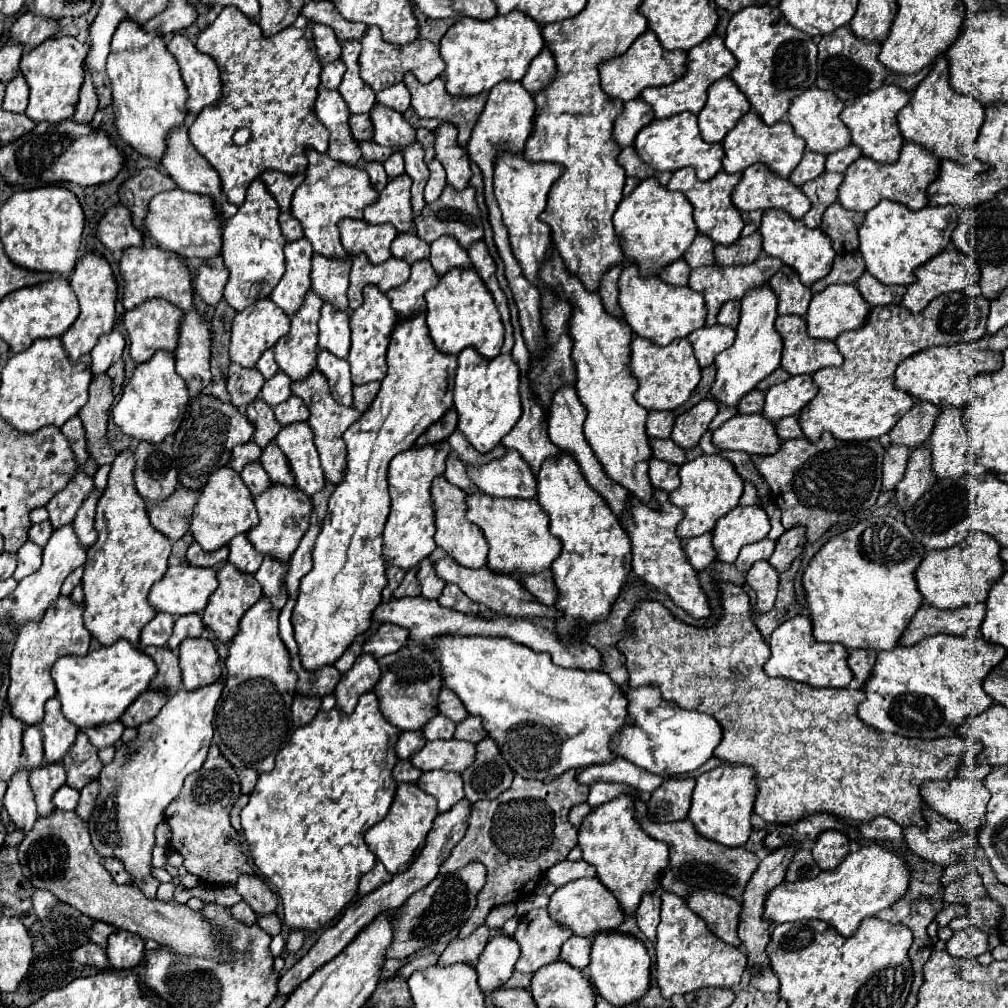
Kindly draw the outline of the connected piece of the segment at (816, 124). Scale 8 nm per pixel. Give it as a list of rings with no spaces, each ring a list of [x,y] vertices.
[[[813,88],[813,90],[803,92],[803,96],[799,96],[799,100],[793,100],[787,114],[789,114],[789,122],[795,128],[795,132],[807,142],[807,150],[829,156],[851,144],[851,134],[847,132],[847,126],[839,120],[839,114],[843,108],[845,108],[845,104],[833,92]]]

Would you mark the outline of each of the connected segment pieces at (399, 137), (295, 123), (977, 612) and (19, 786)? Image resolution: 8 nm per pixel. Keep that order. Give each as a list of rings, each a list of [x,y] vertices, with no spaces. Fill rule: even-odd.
[[[375,104],[369,116],[373,120],[373,128],[375,128],[373,140],[377,144],[389,146],[391,150],[403,150],[417,140],[415,128],[411,128],[409,122],[401,114],[391,112],[389,108],[379,108]]]
[[[235,6],[223,8],[213,24],[209,24],[197,38],[197,50],[211,56],[219,70],[223,82],[223,96],[219,102],[207,106],[191,124],[189,138],[197,152],[217,170],[221,178],[221,188],[227,194],[229,202],[241,206],[245,200],[247,186],[261,176],[265,170],[281,170],[287,174],[299,174],[307,168],[307,148],[315,148],[317,152],[327,152],[329,132],[315,116],[315,98],[321,76],[321,62],[317,58],[317,50],[313,44],[313,32],[309,28],[289,26],[275,36],[263,36],[257,22],[243,16]],[[239,128],[251,130],[251,140],[245,146],[235,146],[233,132]]]
[[[985,604],[963,606],[957,610],[939,610],[933,606],[921,606],[911,624],[907,626],[905,634],[901,636],[901,646],[913,646],[927,636],[935,634],[953,634],[953,636],[967,636],[979,638],[981,624],[985,620]]]
[[[17,770],[9,782],[5,800],[5,808],[9,810],[9,818],[13,820],[15,828],[29,832],[37,818],[37,808],[33,800],[33,790],[29,786],[29,770]]]

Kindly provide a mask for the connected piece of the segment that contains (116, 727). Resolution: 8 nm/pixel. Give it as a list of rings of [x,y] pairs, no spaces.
[[[111,722],[111,724],[93,726],[93,728],[83,728],[81,732],[85,732],[89,736],[89,740],[91,740],[93,746],[105,748],[105,746],[115,744],[121,738],[123,730],[125,730],[125,726],[121,722]]]

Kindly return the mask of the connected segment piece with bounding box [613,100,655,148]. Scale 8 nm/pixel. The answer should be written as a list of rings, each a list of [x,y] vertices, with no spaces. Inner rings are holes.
[[[631,100],[625,102],[625,110],[623,114],[617,118],[615,128],[613,128],[613,138],[615,142],[625,148],[625,146],[633,146],[633,140],[637,136],[637,132],[647,126],[649,122],[655,120],[653,108],[647,106],[643,100]]]

